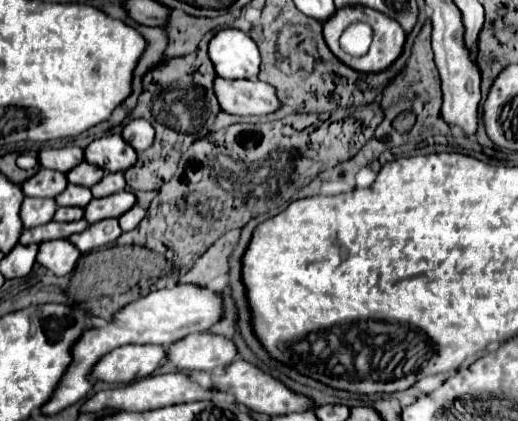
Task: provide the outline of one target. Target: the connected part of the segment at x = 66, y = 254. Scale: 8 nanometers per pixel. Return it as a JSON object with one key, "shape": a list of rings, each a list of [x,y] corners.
{"shape":[[[47,241],[39,245],[37,263],[53,271],[55,275],[69,275],[75,269],[81,253],[71,241]]]}

